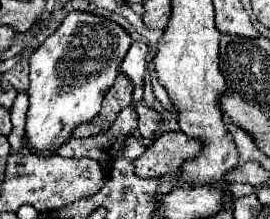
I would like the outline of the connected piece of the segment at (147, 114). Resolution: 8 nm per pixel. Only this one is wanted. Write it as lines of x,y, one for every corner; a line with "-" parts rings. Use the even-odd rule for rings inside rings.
143,101
135,103
135,111
139,115
139,133
143,139
155,139
157,137
157,129
161,123
161,113
157,113
155,109
149,109

